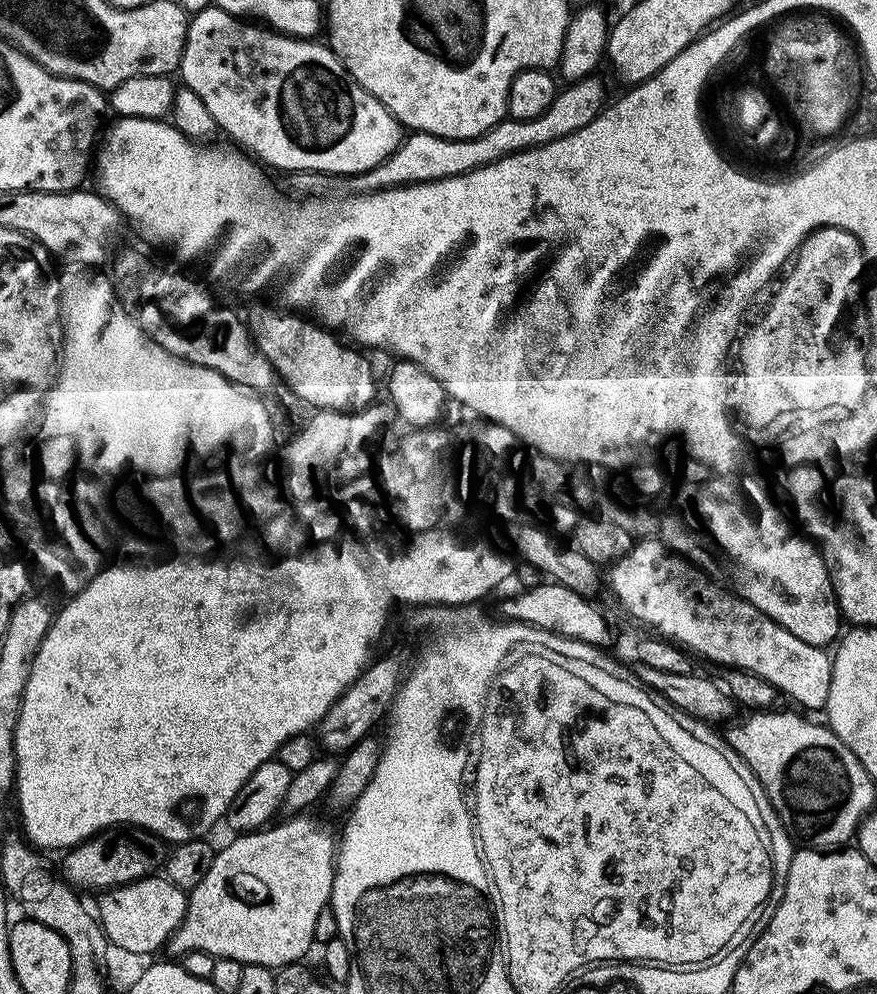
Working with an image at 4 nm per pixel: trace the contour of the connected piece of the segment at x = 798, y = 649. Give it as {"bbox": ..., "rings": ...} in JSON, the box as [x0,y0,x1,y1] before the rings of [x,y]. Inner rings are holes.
{"bbox":[606,539,832,709],"rings":[[[641,539],[639,542],[633,543],[630,554],[626,558],[622,558],[616,564],[611,565],[609,574],[606,576],[606,584],[612,587],[612,592],[616,595],[616,600],[633,616],[636,620],[641,620],[648,628],[653,628],[653,633],[659,634],[663,639],[681,647],[685,653],[691,654],[693,657],[701,656],[704,660],[709,660],[712,664],[721,664],[721,669],[735,670],[738,672],[748,672],[752,676],[765,680],[770,686],[776,688],[777,693],[781,697],[789,696],[796,705],[801,709],[804,708],[820,708],[823,709],[828,703],[828,695],[830,694],[830,678],[832,677],[832,657],[824,648],[815,648],[810,642],[802,642],[802,638],[794,638],[794,634],[790,634],[790,630],[786,630],[782,626],[778,626],[778,622],[774,622],[766,614],[762,614],[750,602],[746,602],[741,596],[729,590],[727,587],[721,586],[711,575],[705,574],[695,564],[689,562],[685,557],[675,553],[668,547],[663,539]]]}

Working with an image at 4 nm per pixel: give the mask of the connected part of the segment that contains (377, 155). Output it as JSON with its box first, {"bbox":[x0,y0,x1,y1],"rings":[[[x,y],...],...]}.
{"bbox":[178,6,402,178],"rings":[[[215,6],[203,8],[202,11],[195,13],[189,19],[188,33],[186,34],[186,42],[182,50],[178,76],[184,79],[181,80],[183,87],[194,90],[194,94],[198,94],[198,98],[202,98],[203,104],[206,105],[206,110],[210,110],[210,118],[214,118],[217,129],[221,133],[224,131],[229,136],[227,139],[233,145],[239,146],[243,151],[251,154],[261,165],[267,166],[269,169],[271,169],[270,167],[281,168],[285,174],[322,172],[333,178],[356,176],[360,172],[370,170],[382,163],[399,146],[402,139],[402,125],[400,121],[395,120],[390,114],[390,110],[386,110],[386,106],[382,106],[382,102],[378,102],[378,98],[374,98],[366,90],[362,90],[362,86],[358,86],[358,82],[352,80],[348,71],[342,66],[340,59],[332,53],[327,43],[321,42],[316,38],[285,36],[283,32],[269,30],[256,22],[245,22],[241,17],[231,16],[226,10]]]}

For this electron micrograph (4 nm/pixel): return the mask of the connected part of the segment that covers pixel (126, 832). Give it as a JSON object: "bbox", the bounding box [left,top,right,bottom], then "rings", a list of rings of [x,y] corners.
{"bbox":[60,826,166,890],"rings":[[[121,826],[98,833],[91,840],[85,840],[75,848],[65,851],[63,856],[64,861],[60,864],[61,870],[64,871],[62,876],[72,888],[107,890],[141,880],[143,876],[153,875],[166,859],[166,844],[152,832]]]}

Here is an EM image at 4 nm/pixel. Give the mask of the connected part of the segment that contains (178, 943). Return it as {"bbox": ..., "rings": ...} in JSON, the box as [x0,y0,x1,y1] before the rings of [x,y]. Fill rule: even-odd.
{"bbox":[166,814,338,970],"rings":[[[301,814],[281,819],[271,826],[237,835],[235,838],[232,838],[236,840],[230,841],[224,849],[221,847],[217,851],[206,878],[202,878],[202,882],[198,882],[198,886],[194,886],[194,890],[187,893],[188,909],[184,915],[183,922],[178,926],[178,930],[172,935],[171,940],[168,941],[166,945],[167,951],[172,951],[176,955],[173,957],[176,958],[182,958],[187,952],[205,952],[217,958],[229,956],[231,960],[236,960],[243,965],[261,964],[273,970],[279,970],[286,964],[303,961],[309,946],[314,941],[314,922],[318,922],[318,914],[322,914],[322,910],[329,907],[332,898],[332,883],[336,873],[336,853],[338,851],[338,844],[334,836],[332,840],[331,834],[324,829],[323,822],[315,820],[310,815]]]}

